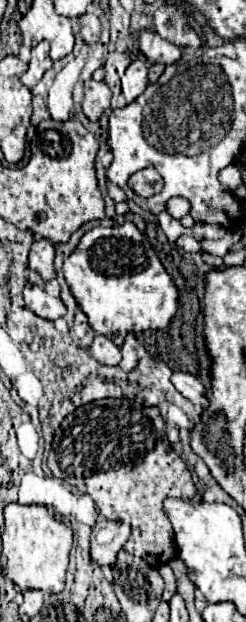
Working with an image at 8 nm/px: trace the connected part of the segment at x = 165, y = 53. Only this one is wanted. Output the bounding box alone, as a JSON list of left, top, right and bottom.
[139,31,183,65]

